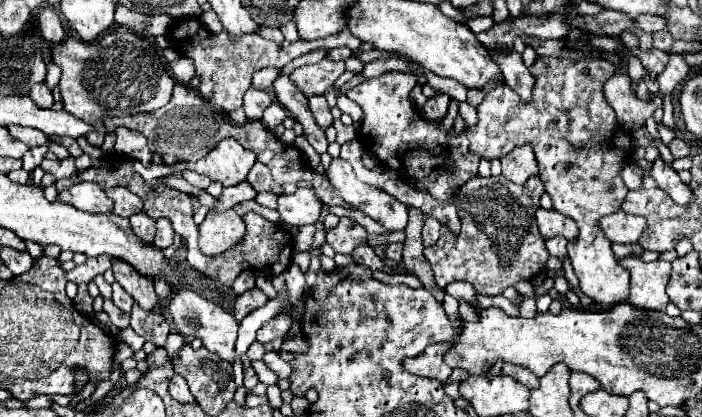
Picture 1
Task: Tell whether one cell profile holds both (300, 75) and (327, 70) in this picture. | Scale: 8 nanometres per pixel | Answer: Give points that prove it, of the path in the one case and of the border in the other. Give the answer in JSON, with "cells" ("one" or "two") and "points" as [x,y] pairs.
{"cells":"one","points":[[313,71]]}

